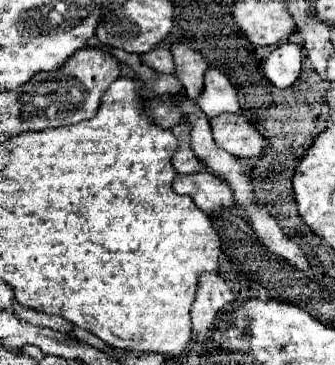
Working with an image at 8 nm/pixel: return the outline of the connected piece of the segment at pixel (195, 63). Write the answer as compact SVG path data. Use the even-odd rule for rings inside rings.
M176 45L170 51L176 63L176 77L182 81L186 95L190 99L200 97L200 91L204 87L204 71L208 69L208 63L198 51L188 49L186 45Z

